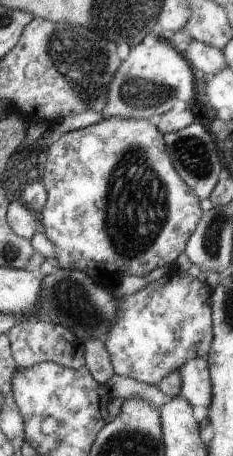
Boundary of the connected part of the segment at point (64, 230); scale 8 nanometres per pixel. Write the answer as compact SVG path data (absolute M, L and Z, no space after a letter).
M106 116L100 122L89 125L79 130L73 130L60 136L54 143L47 143L47 159L44 163L43 184L47 191L47 200L39 213L44 224L43 233L54 245L57 257L57 268L60 270L80 270L86 275L109 277L117 281L129 275L142 277L150 274L157 267L164 267L176 261L176 257L187 247L188 238L194 233L203 215L200 209L200 198L193 189L182 179L173 163L170 151L165 142L165 134L160 128L152 124L148 118L123 118L118 116Z

